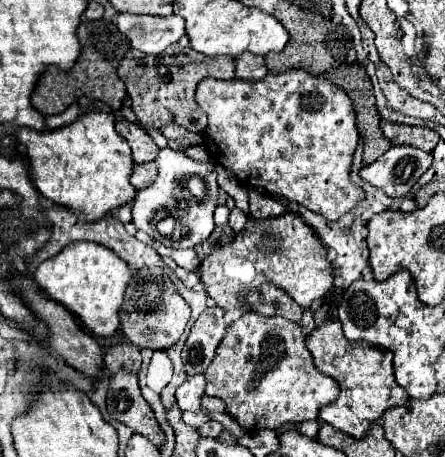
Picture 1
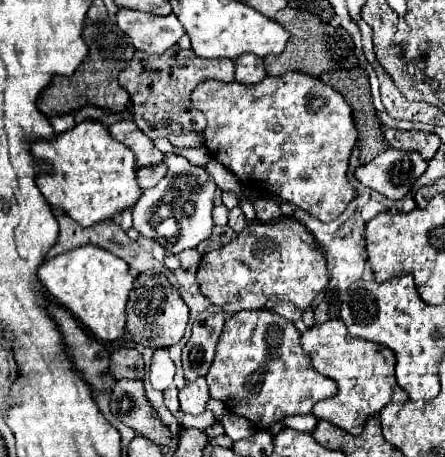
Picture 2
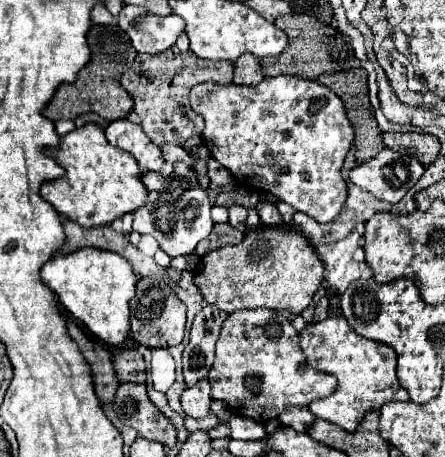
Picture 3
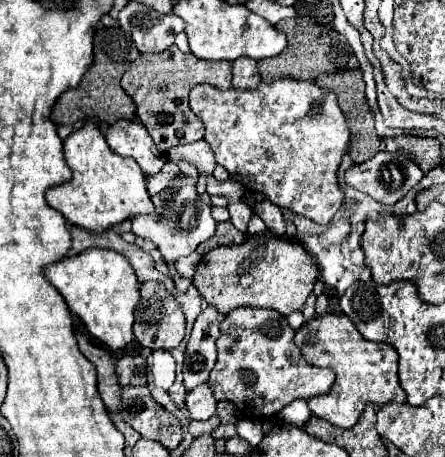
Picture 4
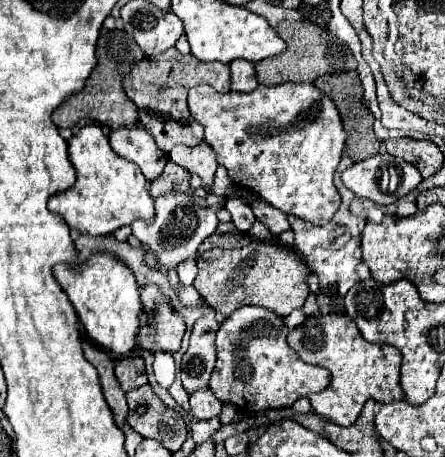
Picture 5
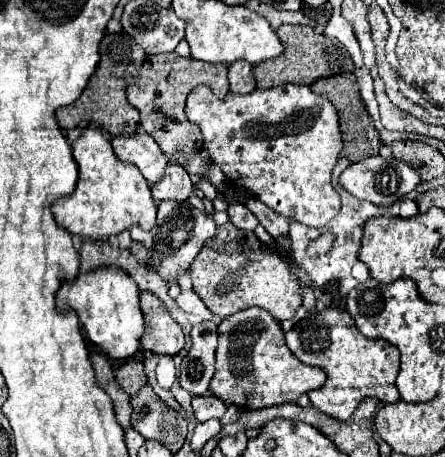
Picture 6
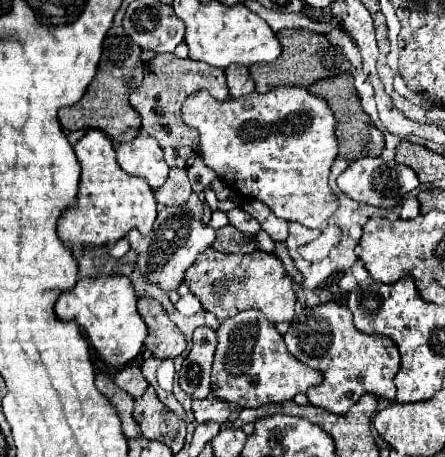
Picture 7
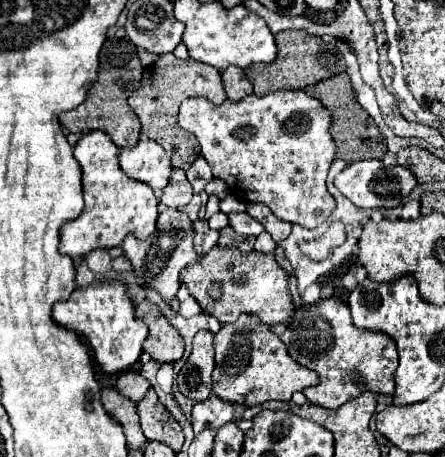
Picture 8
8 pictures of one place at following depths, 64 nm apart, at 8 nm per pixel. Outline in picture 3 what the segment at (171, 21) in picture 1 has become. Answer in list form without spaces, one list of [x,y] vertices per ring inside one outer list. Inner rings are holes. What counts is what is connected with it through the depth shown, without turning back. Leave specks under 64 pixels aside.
[[[124,6],[118,16],[120,28],[130,36],[132,46],[138,52],[160,54],[172,46],[180,32],[184,32],[184,20],[176,14],[156,16],[144,14],[142,6]]]

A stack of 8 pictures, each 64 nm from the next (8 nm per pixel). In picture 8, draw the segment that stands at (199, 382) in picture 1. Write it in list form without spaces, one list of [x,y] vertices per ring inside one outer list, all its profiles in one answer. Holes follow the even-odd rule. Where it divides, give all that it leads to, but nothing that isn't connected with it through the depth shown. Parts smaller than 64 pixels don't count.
[[[210,396],[208,400],[196,402],[192,408],[192,428],[194,434],[200,434],[206,428],[220,428],[222,424],[234,420],[234,404],[220,400],[218,396]]]

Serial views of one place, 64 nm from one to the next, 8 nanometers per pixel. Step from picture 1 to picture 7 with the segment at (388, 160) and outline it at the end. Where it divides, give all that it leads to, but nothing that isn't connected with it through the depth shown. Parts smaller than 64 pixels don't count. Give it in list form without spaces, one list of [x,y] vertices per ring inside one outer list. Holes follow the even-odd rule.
[[[362,158],[362,160],[350,162],[350,166],[336,178],[336,184],[348,198],[360,204],[370,204],[380,208],[398,206],[410,190],[420,186],[418,176],[412,172],[412,168],[396,164],[396,162],[388,164],[382,158]]]

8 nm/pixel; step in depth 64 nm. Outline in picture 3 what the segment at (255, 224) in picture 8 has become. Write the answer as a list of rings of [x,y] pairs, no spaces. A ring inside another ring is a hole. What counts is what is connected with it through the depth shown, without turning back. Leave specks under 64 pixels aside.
[[[232,204],[230,208],[230,224],[240,230],[240,232],[246,232],[246,216],[248,216],[248,210],[240,204]]]

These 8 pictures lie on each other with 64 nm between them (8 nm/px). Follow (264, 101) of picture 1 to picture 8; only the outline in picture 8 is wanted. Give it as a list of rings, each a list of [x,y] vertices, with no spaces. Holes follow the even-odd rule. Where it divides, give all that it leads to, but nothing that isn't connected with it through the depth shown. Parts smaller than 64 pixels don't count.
[[[282,90],[266,96],[246,96],[240,102],[226,100],[220,106],[204,98],[188,98],[180,104],[178,124],[192,132],[200,146],[202,156],[214,170],[214,178],[224,180],[234,194],[246,202],[266,204],[280,220],[316,228],[328,220],[336,202],[326,190],[328,168],[336,156],[336,146],[330,138],[330,114],[320,100],[310,98],[304,90]]]

